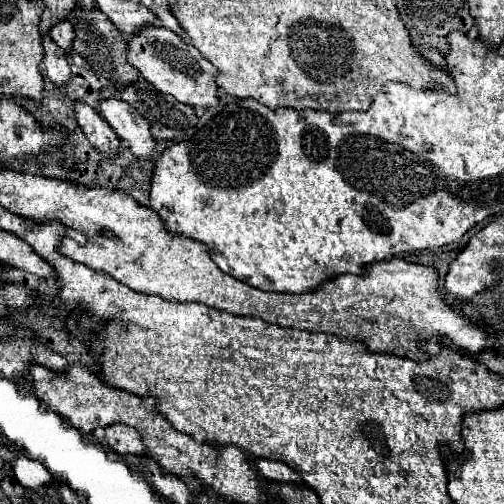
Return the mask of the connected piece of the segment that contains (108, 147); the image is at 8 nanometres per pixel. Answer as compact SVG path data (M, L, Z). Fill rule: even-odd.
M76 103L74 113L76 113L76 121L78 121L80 129L84 131L88 141L98 151L102 151L106 157L118 151L118 147L120 147L118 135L114 135L114 129L100 117L98 111L94 111L92 107L86 107L84 103Z

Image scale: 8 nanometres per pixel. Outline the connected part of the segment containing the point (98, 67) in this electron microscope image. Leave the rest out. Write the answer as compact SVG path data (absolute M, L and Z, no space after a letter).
M76 5L70 17L76 33L72 51L82 55L94 73L98 73L104 79L112 79L112 85L116 87L116 91L122 91L128 83L132 83L138 77L138 71L126 61L126 43L122 33L114 27L114 23L110 23L110 19L106 19L106 15L102 15L98 7L92 7L90 11L86 11L86 7Z

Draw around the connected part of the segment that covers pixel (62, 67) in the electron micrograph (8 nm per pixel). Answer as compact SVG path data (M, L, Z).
M48 35L42 39L42 47L44 47L42 67L44 67L46 77L50 81L54 81L56 85L66 83L68 77L70 77L70 65L66 61L66 55L64 55L62 47L58 47Z

